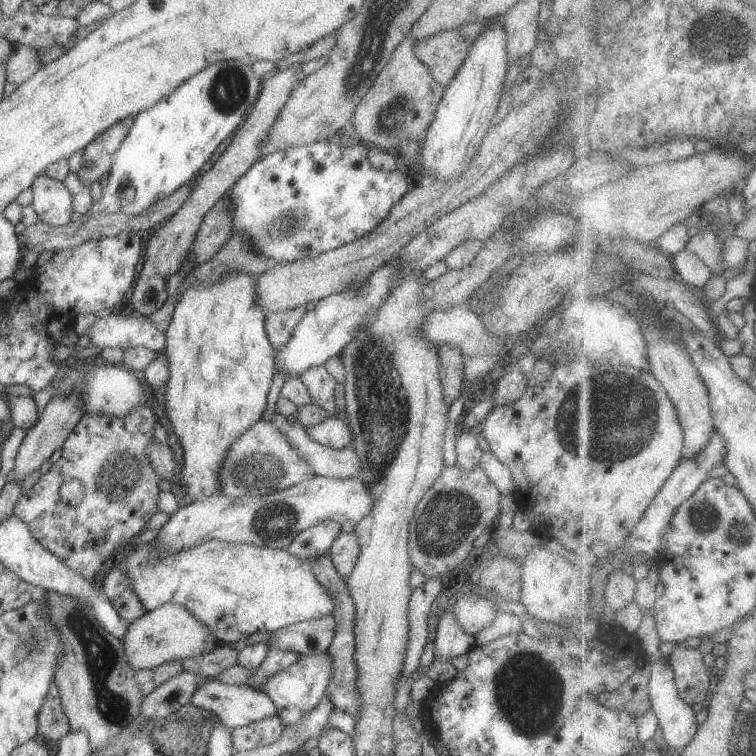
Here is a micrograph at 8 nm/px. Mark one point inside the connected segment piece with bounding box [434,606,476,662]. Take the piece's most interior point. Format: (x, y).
(451, 641)

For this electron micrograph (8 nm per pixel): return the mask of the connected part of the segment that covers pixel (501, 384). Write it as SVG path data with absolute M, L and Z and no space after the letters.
M516 365L507 368L504 375L499 378L492 396L495 408L512 406L517 398L522 398L530 383L529 376L521 372Z

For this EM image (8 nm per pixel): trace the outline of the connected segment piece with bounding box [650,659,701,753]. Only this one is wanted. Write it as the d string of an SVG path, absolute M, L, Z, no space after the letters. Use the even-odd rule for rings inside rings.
M669 659L662 662L654 663L653 677L650 685L650 694L654 709L658 713L661 722L661 728L664 730L665 746L661 749L663 753L669 748L670 750L683 750L692 741L695 740L699 733L698 716L692 704L686 702L683 695L680 694L678 676L675 667Z

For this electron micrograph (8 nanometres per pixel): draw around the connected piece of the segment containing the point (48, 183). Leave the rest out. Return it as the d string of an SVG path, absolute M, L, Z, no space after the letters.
M44 172L32 182L32 205L41 223L63 227L76 219L72 196L63 181L50 178Z

